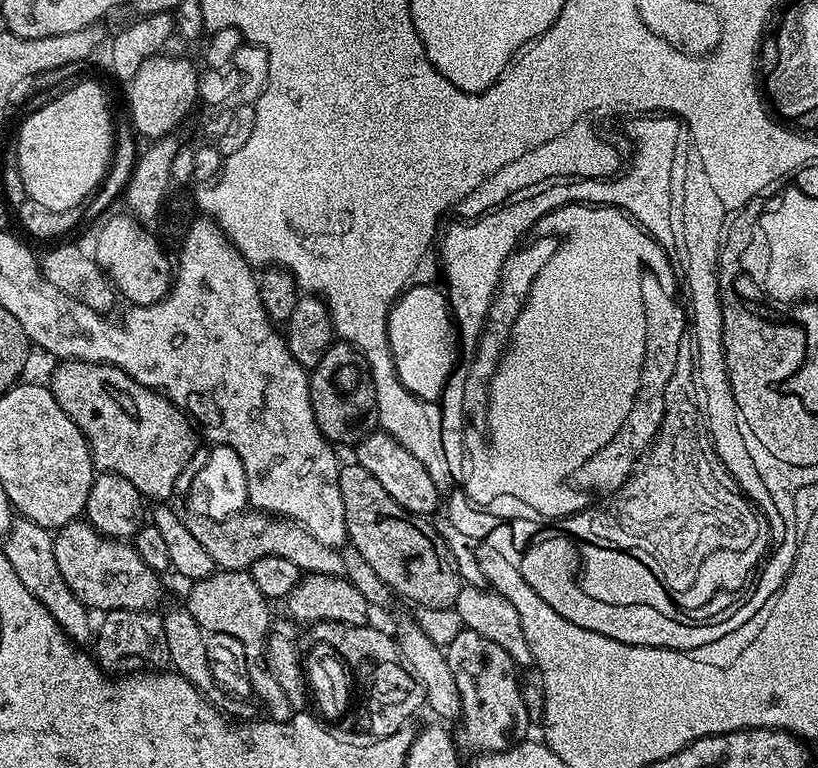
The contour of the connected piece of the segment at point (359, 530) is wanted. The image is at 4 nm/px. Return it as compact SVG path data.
M355 462L345 463L340 469L340 493L342 494L342 506L346 514L346 530L348 531L348 540L351 547L356 548L358 554L362 554L362 558L366 558L366 562L370 562L370 566L374 569L374 574L378 574L378 578L382 578L382 582L388 589L395 593L395 595L397 592L398 595L405 596L412 603L412 606L422 608L451 608L455 605L462 587L462 581L456 570L456 564L448 552L446 542L439 536L435 523L429 517L416 516L413 512L406 511L402 505L394 502L394 498L390 498L390 494L386 494L386 490L382 490L382 486L378 483L378 478L374 478L374 474L370 474L370 470L366 470L361 464Z

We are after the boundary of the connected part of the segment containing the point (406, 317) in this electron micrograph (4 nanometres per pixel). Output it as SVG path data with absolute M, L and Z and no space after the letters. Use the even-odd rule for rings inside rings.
M432 284L405 289L388 313L388 344L395 360L396 376L408 392L414 393L421 400L437 401L443 395L447 381L455 371L456 348L458 352L458 336L451 309L448 307L447 295Z

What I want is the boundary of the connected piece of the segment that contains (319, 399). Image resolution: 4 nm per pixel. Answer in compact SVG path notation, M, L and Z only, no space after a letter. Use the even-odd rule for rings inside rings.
M333 342L322 354L322 362L311 369L308 389L314 418L329 444L355 446L377 427L375 378L356 345L343 342Z

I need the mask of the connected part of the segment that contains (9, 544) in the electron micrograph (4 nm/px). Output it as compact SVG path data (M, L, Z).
M23 518L13 519L12 529L8 531L7 536L2 540L2 551L14 566L14 574L50 610L52 617L60 624L60 629L67 632L73 641L80 640L91 641L94 636L94 620L92 622L89 609L85 608L82 601L66 586L66 578L62 578L62 570L58 570L58 562L54 562L54 542L52 541L53 533L47 528L38 526L34 522Z

